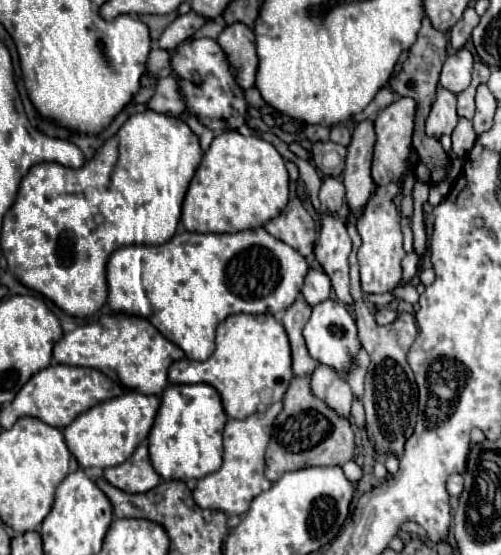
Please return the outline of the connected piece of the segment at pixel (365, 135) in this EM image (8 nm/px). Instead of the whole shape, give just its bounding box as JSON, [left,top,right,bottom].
[344,121,374,217]

